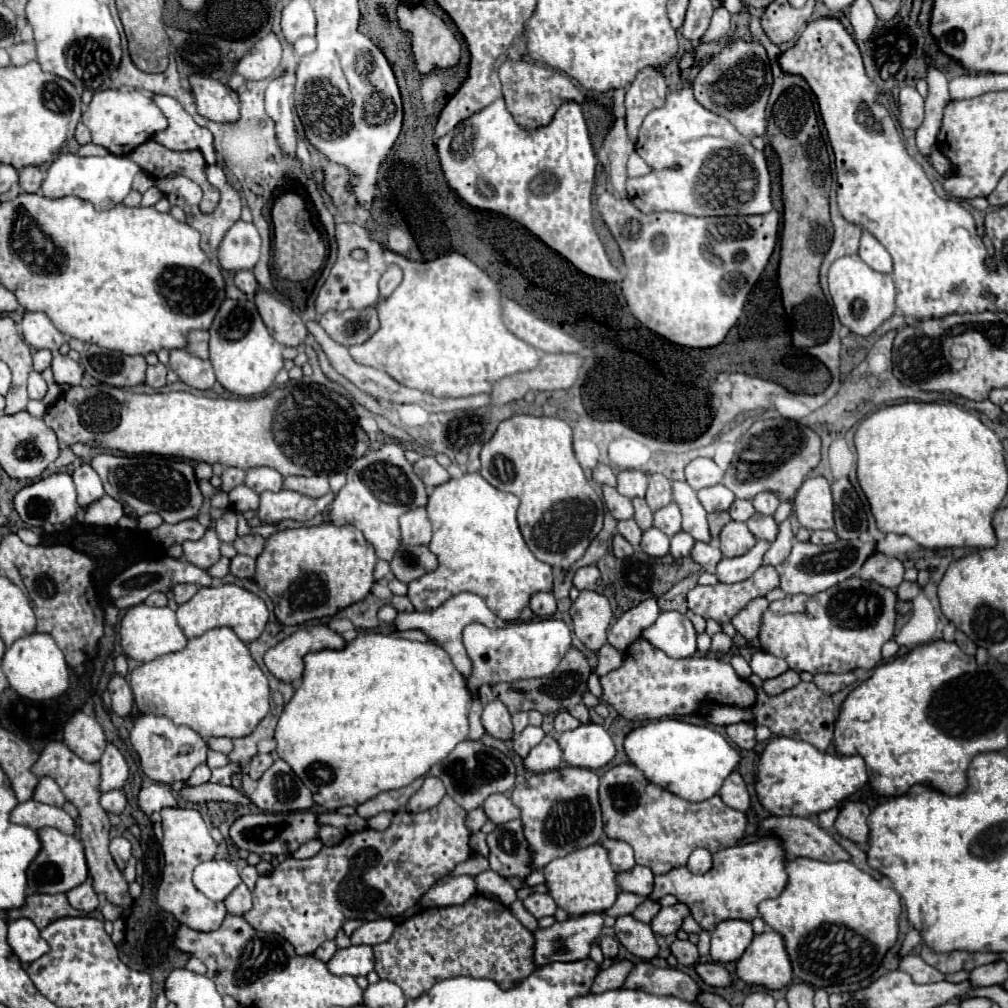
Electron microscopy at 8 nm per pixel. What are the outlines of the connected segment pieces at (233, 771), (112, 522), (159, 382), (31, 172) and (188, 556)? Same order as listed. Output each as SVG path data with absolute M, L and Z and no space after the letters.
M228 763L226 767L212 769L210 781L212 781L212 783L218 783L218 785L230 786L232 785L232 777L238 775L238 773L244 773L244 771L242 771L242 765L240 765L240 763Z
M104 495L102 499L98 499L86 509L86 523L100 525L100 527L116 527L122 515L124 515L122 503Z
M158 363L154 367L148 367L146 371L146 385L154 387L154 389L160 389L166 385L166 365Z
M24 167L20 169L20 187L26 193L40 193L44 181L44 173L38 167Z
M208 529L200 541L184 541L184 559L200 569L212 567L220 559L220 539L214 529Z

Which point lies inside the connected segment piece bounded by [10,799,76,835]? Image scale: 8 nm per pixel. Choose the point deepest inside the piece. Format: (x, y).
(32, 814)

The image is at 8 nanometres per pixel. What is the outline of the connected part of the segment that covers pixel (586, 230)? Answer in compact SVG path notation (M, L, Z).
M498 99L498 101L494 101L492 105L488 105L486 109L478 111L476 115L464 119L464 121L462 121L456 129L452 129L450 133L446 133L446 135L442 137L442 149L438 149L438 157L440 157L442 171L444 171L444 175L446 175L448 185L450 185L470 207L474 207L474 209L484 209L484 211L496 211L496 213L502 213L502 215L506 215L506 217L510 217L510 219L522 223L528 231L532 231L536 237L542 239L550 249L554 249L556 253L560 253L564 259L568 259L578 271L586 273L588 277L600 279L600 281L604 281L604 283L618 283L618 285L620 285L620 293L622 293L622 279L624 279L626 271L630 271L630 269L624 265L624 257L622 257L622 267L612 265L612 261L610 261L610 257L608 257L608 251L606 251L606 247L604 247L604 243L602 243L602 239L600 239L598 227L596 227L596 217L604 223L604 219L602 219L602 215L600 215L600 211L598 211L598 205L596 205L598 197L600 197L602 193L606 193L606 191L608 191L608 193L614 193L616 197L620 197L620 195L616 193L616 189L614 189L614 185L612 185L612 181L610 181L610 171L612 171L612 169L610 169L608 153L606 153L606 149L604 149L604 140L600 149L592 149L591 139L581 105L574 103L574 101L568 101L568 103L564 103L564 105L556 111L556 117L552 119L552 123L550 123L548 127L540 127L540 129L536 129L536 131L526 131L526 129L522 129L522 127L518 127L518 125L514 123L512 115L508 113L508 109L506 109L506 105L504 105L504 99Z

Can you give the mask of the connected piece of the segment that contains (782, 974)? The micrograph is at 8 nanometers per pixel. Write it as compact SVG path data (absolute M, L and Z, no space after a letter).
M780 933L754 935L750 947L736 963L736 973L748 985L782 989L792 981L792 963Z

